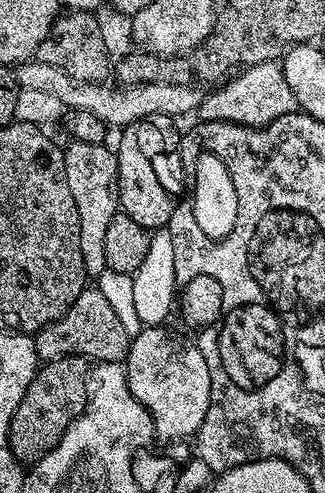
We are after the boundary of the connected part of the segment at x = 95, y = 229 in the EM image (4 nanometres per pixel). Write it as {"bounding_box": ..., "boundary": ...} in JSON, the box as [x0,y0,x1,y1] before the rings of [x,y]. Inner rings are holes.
{"bounding_box":[63,140,120,275],"boundary":[[[68,140],[63,149],[65,159],[65,175],[69,179],[69,192],[77,203],[77,219],[81,223],[81,259],[85,263],[88,274],[98,275],[107,268],[105,263],[105,230],[109,227],[109,219],[120,212],[119,208],[119,158],[114,148],[107,149],[106,144],[85,143]]]}

